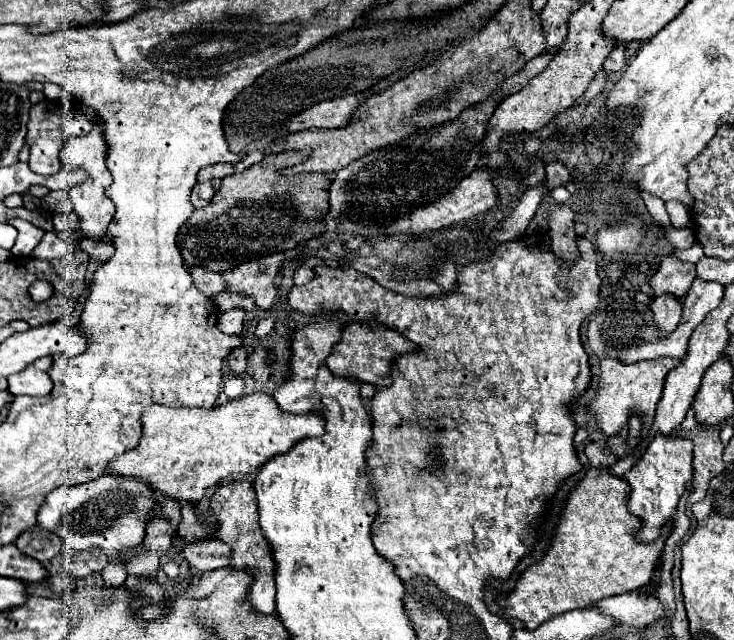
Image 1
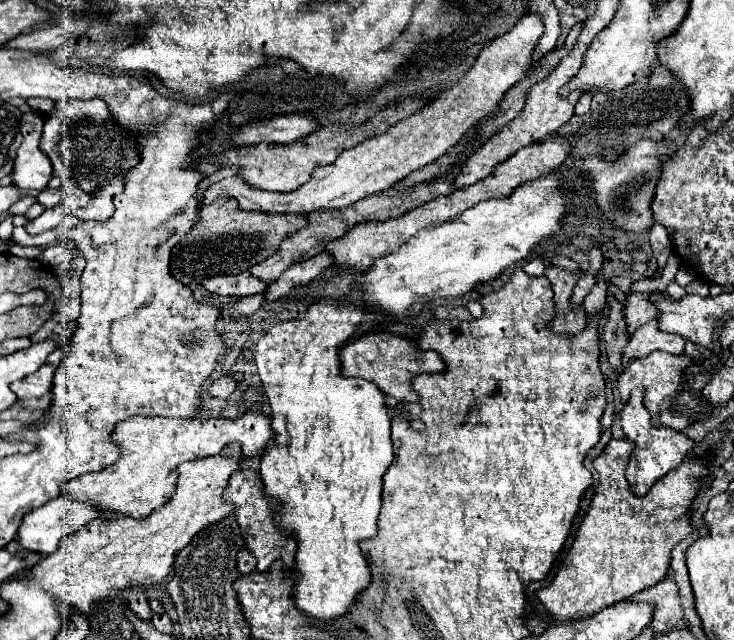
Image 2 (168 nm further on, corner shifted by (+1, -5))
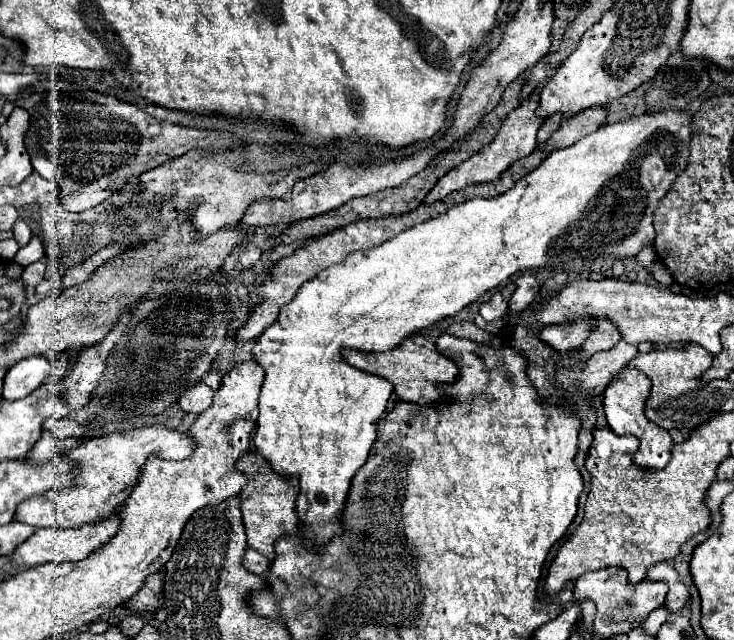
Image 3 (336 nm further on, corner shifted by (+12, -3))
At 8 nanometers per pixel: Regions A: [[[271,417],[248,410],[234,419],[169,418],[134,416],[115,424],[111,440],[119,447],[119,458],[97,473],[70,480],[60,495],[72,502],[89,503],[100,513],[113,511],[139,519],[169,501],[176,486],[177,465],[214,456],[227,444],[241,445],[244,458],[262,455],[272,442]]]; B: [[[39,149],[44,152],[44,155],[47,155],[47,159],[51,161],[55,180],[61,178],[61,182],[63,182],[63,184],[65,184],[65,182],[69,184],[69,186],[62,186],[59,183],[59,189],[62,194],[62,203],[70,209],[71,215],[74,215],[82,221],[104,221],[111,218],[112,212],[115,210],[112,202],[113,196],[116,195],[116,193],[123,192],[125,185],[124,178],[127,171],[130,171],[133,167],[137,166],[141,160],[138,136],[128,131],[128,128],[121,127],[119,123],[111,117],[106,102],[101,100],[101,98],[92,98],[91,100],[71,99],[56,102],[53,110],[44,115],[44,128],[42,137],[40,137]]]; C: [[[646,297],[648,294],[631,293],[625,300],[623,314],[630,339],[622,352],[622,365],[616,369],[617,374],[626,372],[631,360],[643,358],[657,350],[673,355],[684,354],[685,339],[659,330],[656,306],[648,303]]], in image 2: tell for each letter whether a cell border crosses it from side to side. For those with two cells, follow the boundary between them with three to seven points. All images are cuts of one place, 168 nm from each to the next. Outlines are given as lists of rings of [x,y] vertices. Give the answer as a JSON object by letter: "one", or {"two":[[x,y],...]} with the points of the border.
{"A":"one","B":"one","C":{"two":[[655,319],[644,323],[629,336]]}}

